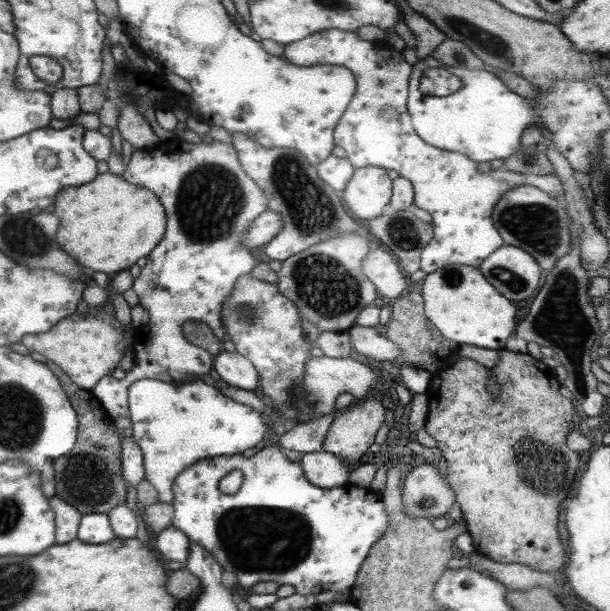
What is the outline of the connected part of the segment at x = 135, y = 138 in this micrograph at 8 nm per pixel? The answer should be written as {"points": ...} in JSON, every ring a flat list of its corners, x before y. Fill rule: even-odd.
{"points":[[128,104,123,110,119,110,116,128,120,137,128,141,133,150,153,149,161,142,153,134,143,115,135,111,133,104]]}

